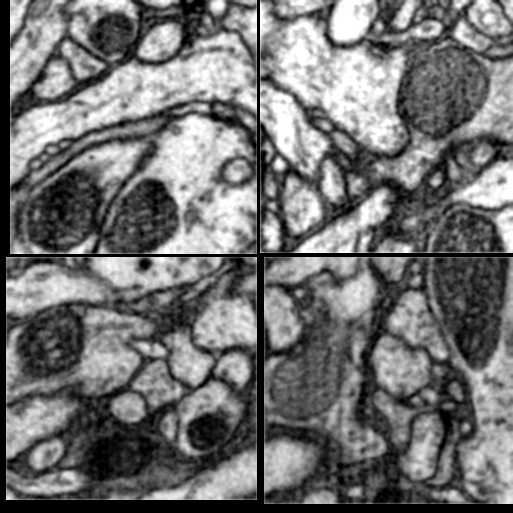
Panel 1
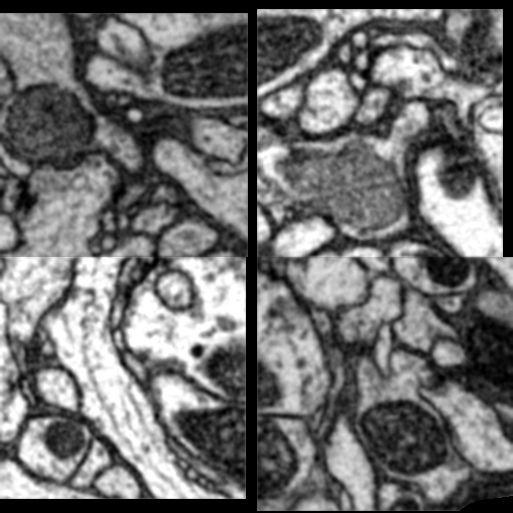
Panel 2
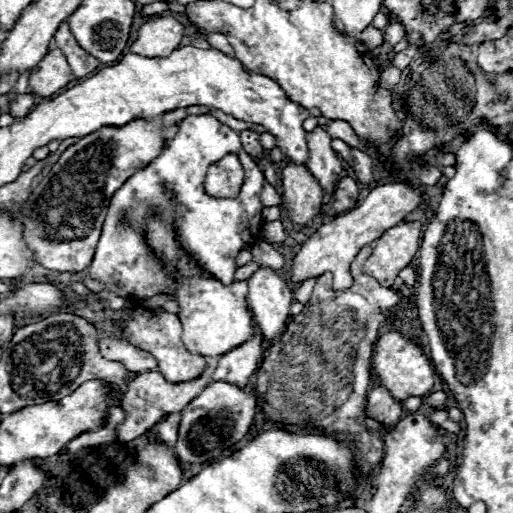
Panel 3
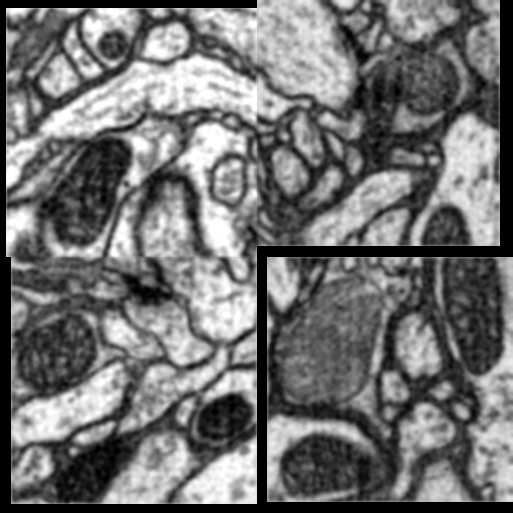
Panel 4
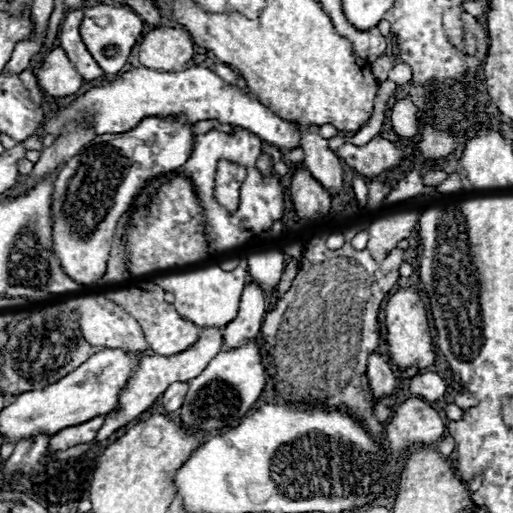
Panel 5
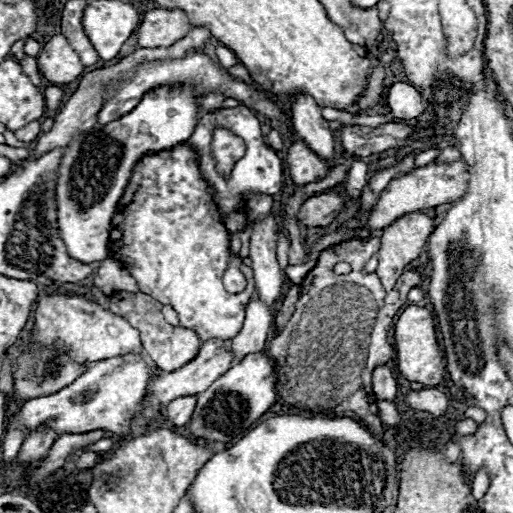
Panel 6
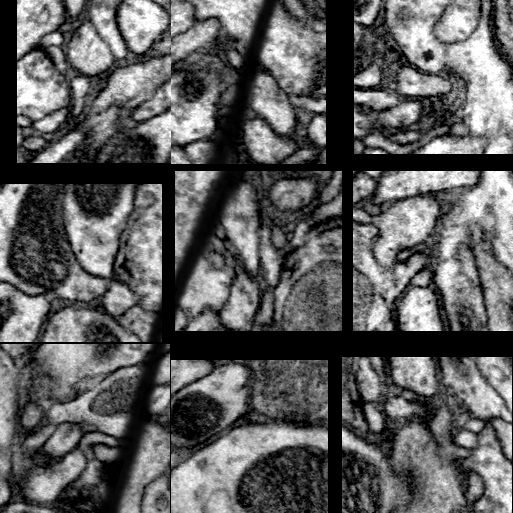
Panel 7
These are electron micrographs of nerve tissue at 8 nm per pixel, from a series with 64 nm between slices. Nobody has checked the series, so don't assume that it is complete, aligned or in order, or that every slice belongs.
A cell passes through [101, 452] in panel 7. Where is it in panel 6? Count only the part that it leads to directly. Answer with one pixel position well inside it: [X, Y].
[103, 446]

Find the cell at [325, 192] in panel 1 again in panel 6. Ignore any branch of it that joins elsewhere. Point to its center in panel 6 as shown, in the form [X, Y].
[307, 121]

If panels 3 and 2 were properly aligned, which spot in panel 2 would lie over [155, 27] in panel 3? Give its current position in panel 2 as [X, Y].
[44, 391]

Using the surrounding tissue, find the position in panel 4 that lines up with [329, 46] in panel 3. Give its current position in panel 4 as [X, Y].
[315, 35]

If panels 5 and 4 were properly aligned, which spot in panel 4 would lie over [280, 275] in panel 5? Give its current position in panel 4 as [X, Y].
[296, 289]

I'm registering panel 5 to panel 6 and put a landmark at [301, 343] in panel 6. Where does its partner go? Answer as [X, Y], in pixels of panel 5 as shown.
[296, 320]

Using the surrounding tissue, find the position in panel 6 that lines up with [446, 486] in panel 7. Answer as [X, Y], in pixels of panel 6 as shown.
[455, 474]

